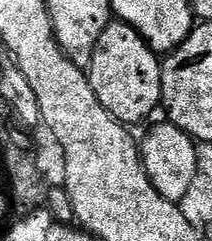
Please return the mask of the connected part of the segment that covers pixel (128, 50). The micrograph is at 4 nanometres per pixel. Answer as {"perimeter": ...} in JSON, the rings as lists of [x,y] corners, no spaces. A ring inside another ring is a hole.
{"perimeter":[[[111,22],[100,35],[96,42],[94,53],[92,54],[90,66],[88,69],[90,85],[104,110],[112,118],[116,118],[121,124],[135,126],[141,120],[146,120],[154,111],[159,111],[162,102],[162,65],[160,63],[159,53],[146,45],[140,33],[138,33],[131,24],[121,22]]]}

